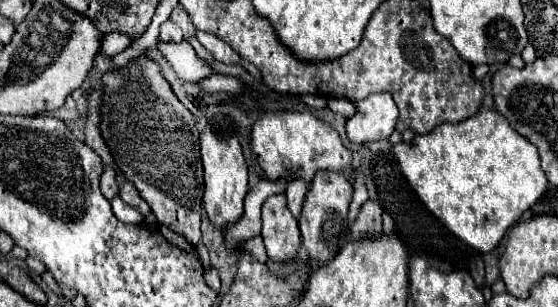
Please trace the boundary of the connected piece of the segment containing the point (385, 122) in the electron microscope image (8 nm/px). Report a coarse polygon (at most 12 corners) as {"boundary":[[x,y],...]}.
{"boundary":[[388,92],[360,100],[348,118],[352,144],[384,140],[398,108]]}

